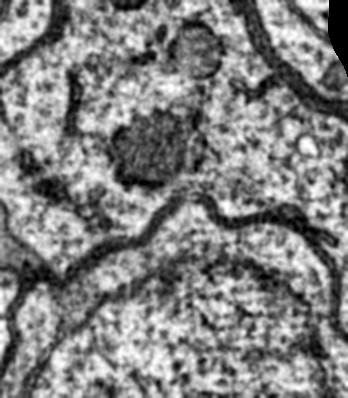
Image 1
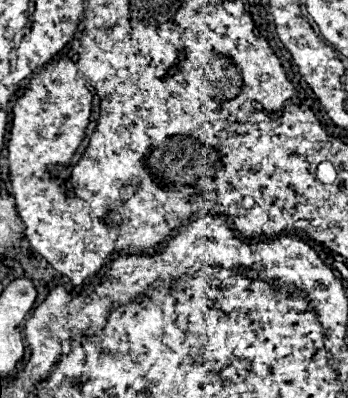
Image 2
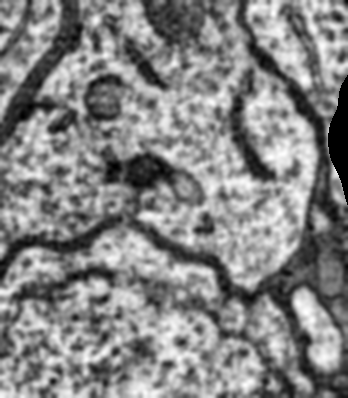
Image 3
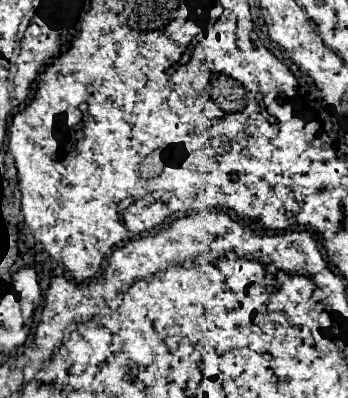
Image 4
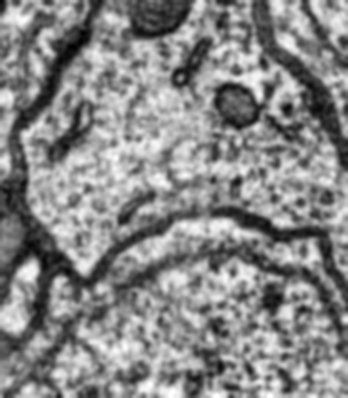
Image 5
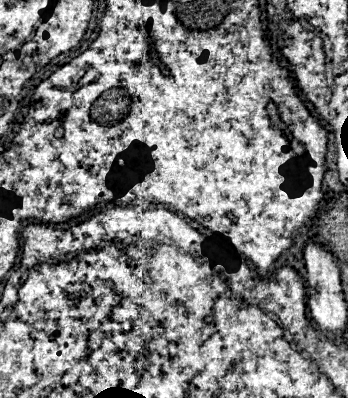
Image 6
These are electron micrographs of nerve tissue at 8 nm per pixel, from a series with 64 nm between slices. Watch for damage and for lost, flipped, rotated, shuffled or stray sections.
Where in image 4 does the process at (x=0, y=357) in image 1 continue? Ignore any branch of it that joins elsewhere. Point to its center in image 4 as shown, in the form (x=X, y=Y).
(x=9, y=325)

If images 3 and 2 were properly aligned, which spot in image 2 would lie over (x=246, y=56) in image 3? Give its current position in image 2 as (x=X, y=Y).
(x=81, y=44)

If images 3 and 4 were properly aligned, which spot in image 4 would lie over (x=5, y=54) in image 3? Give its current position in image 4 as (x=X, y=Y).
(x=322, y=43)

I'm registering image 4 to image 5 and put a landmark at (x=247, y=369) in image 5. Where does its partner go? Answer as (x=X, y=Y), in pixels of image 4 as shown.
(x=248, y=364)

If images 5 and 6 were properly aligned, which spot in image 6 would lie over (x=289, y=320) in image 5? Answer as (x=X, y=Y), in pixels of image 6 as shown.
(x=58, y=314)

